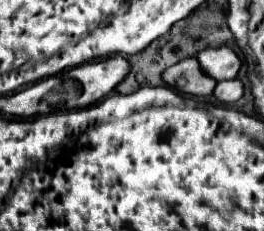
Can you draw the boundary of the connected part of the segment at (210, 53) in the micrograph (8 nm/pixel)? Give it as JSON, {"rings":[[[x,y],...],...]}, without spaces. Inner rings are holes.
{"rings":[[[223,45],[223,47],[209,47],[209,49],[203,49],[199,55],[197,55],[199,63],[203,65],[203,71],[207,71],[211,77],[215,77],[217,81],[223,81],[223,79],[235,79],[239,69],[241,69],[241,59],[237,57],[237,53]]]}

